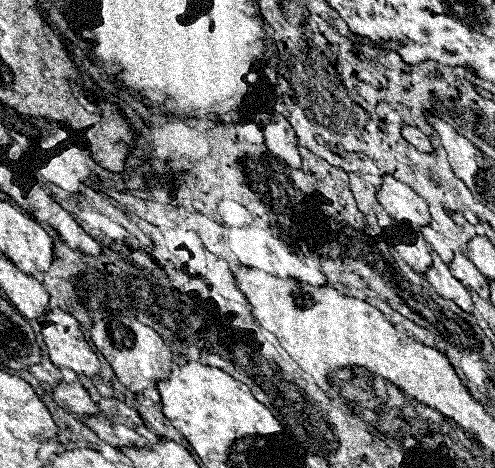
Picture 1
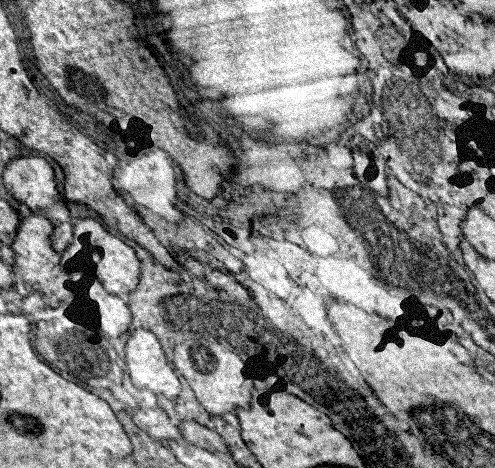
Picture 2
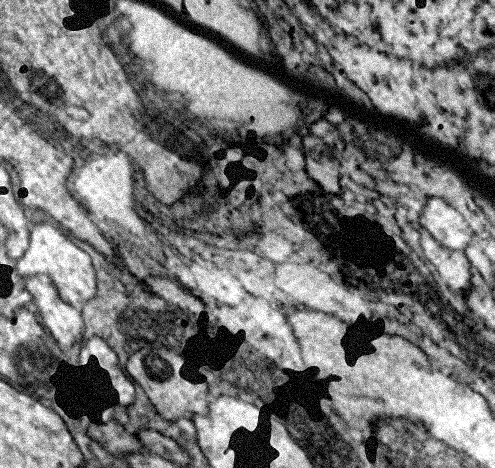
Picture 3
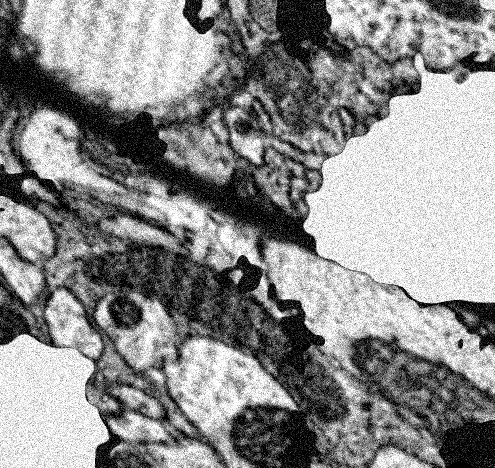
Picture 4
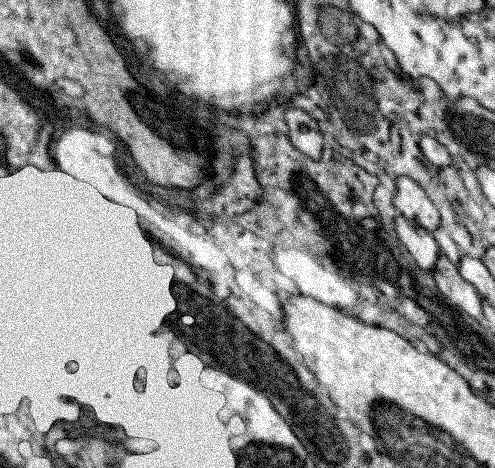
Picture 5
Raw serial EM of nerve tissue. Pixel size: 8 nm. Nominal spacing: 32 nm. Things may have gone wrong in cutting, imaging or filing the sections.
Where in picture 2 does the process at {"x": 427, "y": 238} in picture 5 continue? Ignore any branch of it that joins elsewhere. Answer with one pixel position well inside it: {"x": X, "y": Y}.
{"x": 491, "y": 276}

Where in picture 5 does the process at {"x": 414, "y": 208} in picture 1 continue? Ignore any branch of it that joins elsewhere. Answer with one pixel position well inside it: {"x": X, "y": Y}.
{"x": 411, "y": 201}

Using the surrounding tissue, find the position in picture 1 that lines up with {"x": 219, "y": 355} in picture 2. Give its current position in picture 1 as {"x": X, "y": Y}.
{"x": 138, "y": 331}

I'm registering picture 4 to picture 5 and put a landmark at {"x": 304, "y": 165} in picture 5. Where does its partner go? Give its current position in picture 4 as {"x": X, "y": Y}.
{"x": 244, "y": 168}

